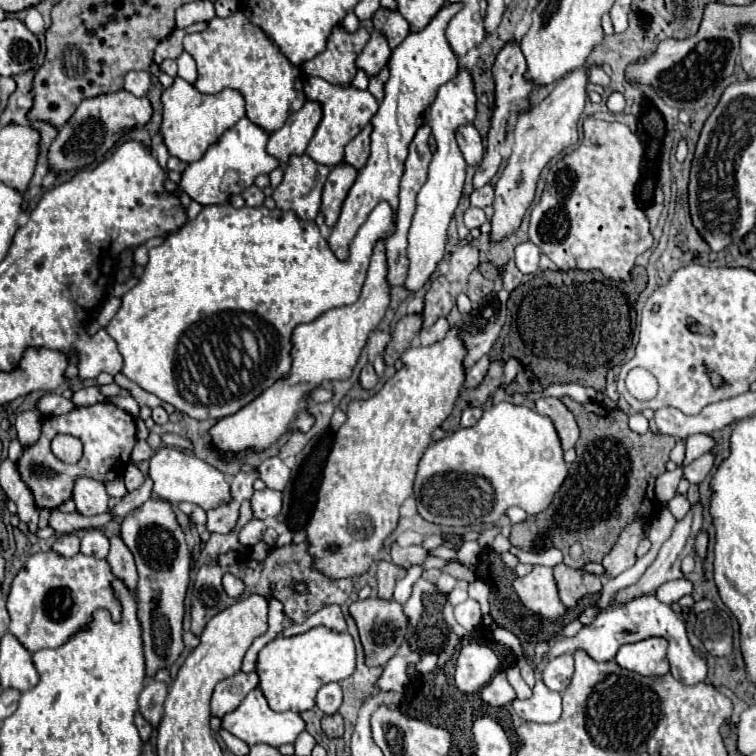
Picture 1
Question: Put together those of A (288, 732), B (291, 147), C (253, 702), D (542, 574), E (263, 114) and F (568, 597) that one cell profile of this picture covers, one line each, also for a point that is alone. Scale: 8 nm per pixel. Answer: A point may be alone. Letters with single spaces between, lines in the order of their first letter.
A C
B
D
E
F

